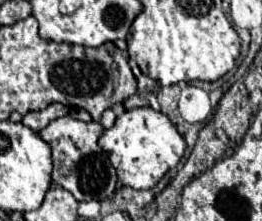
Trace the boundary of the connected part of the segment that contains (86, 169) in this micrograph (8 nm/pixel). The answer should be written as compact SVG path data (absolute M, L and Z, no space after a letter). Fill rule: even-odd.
M70 115L54 119L48 127L38 131L38 135L52 145L52 159L54 159L54 171L52 181L58 183L62 189L70 191L76 201L106 201L114 195L116 189L116 171L98 145L98 137L102 135L104 127L96 121L78 121Z

